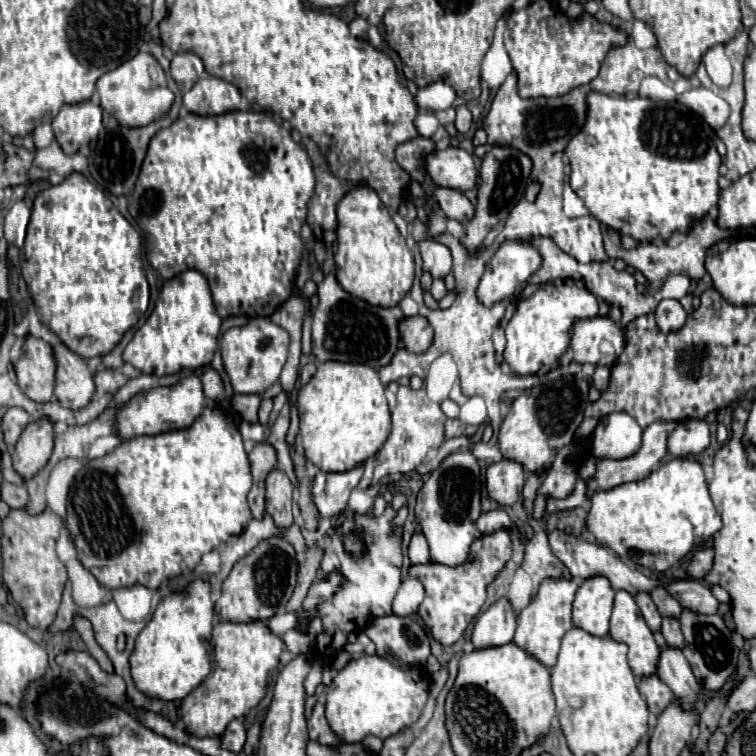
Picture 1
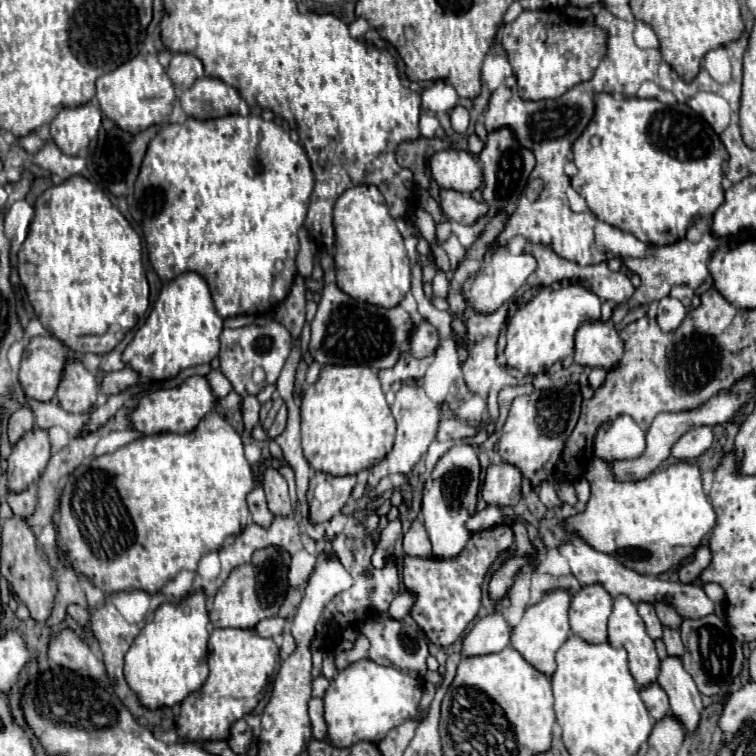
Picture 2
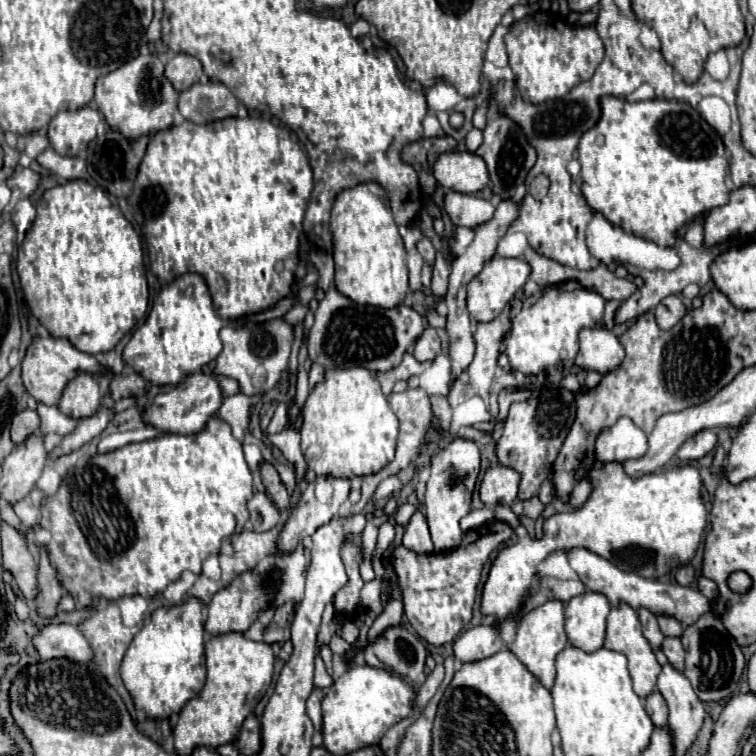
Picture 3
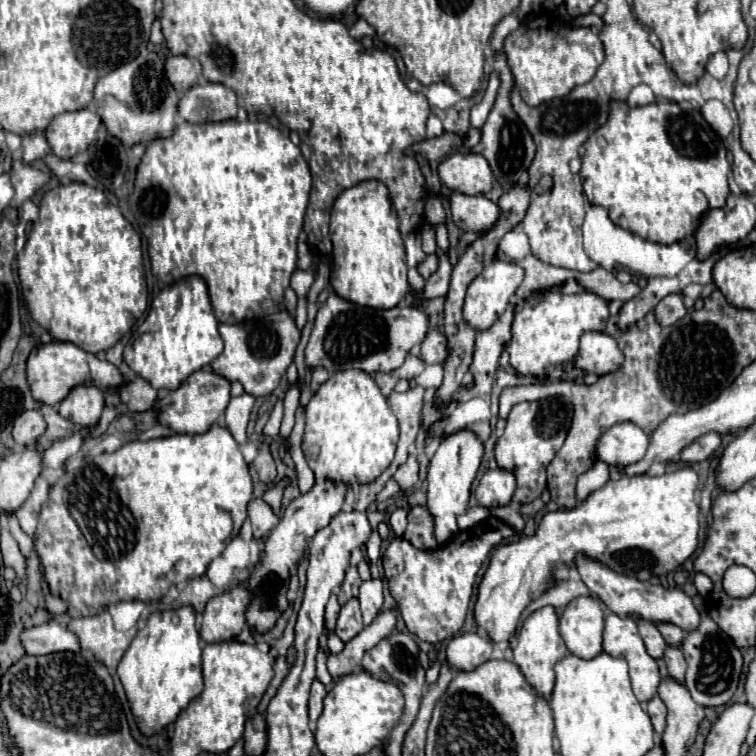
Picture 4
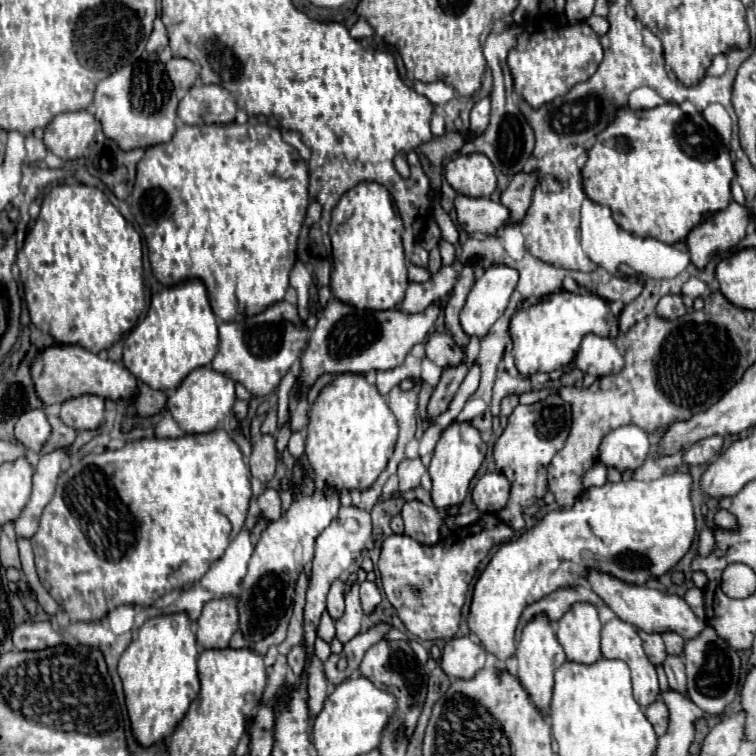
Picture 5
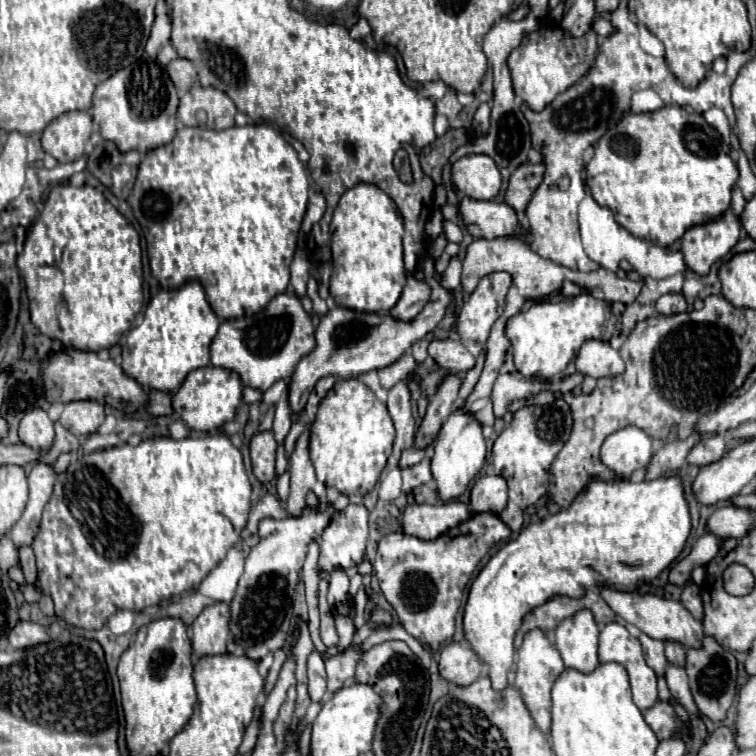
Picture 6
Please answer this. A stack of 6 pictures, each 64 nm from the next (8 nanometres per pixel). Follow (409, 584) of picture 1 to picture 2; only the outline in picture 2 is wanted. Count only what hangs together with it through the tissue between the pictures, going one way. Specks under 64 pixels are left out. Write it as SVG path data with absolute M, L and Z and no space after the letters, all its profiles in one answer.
M404 590L400 596L396 596L392 600L392 604L388 608L388 616L392 616L392 620L402 620L410 612L412 604L414 604L414 596Z

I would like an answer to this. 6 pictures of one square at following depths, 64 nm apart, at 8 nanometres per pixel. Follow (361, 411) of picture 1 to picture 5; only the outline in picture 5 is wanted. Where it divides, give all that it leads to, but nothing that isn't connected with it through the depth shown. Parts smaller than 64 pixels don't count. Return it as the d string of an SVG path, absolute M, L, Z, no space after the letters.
M338 374L312 406L306 460L312 466L316 480L322 480L326 486L336 490L366 490L386 468L396 438L396 418L376 386L368 384L362 374Z

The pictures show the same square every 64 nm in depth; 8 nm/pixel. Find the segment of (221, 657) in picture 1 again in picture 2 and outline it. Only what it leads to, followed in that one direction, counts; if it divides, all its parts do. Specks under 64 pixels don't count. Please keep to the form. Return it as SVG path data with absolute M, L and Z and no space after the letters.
M214 628L210 638L208 638L208 680L204 686L196 692L192 692L180 708L180 718L178 718L178 736L182 742L194 742L194 744L204 744L208 740L226 740L230 736L230 726L250 714L256 704L260 702L262 690L266 688L270 676L276 670L278 662L278 646L274 644L272 638L260 638L254 630L240 630L240 628Z

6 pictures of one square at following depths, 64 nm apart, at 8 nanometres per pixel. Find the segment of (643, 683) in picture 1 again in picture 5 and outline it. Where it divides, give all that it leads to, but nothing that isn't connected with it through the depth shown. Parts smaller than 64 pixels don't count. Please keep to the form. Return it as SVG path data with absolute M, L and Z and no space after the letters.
M656 700L656 702L652 702L646 710L644 710L644 714L646 714L646 718L648 718L648 722L652 724L652 728L654 728L654 732L658 734L658 736L664 736L666 734L666 728L668 728L668 706L662 702L662 700Z

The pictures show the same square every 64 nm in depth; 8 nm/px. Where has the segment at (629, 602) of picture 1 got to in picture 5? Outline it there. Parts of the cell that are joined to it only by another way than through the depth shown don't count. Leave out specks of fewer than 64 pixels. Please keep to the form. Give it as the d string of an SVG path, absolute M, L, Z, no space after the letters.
M612 618L610 622L606 622L602 628L600 650L604 658L618 658L628 664L632 672L634 698L642 708L660 698L656 668L648 662L642 640L634 626L620 618Z

